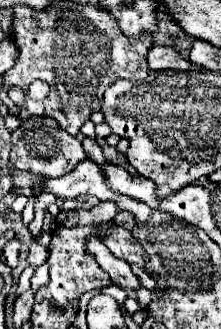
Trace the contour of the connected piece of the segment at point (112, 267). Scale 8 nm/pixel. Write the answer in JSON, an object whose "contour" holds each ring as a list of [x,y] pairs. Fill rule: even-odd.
{"contour":[[[89,239],[89,251],[93,251],[93,257],[97,257],[97,263],[101,263],[101,269],[109,273],[115,285],[127,291],[127,295],[137,293],[143,285],[139,277],[131,271],[131,265],[123,259],[117,259],[99,239]]]}

